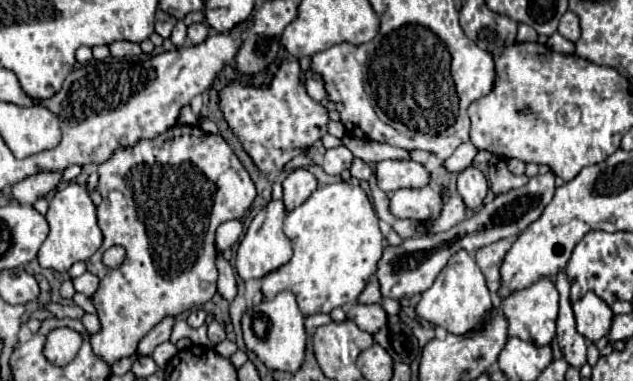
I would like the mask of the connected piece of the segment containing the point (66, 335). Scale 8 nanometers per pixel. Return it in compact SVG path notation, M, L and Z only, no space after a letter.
M67 327L57 328L48 335L44 355L56 365L66 365L78 353L80 343L82 343L82 337L74 333L74 330Z

